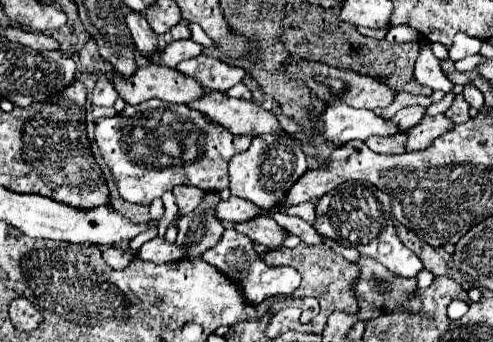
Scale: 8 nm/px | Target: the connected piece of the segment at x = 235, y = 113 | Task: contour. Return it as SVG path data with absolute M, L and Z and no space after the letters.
M212 90L202 98L188 102L190 108L202 112L210 120L226 126L232 134L278 134L280 124L278 120L264 108L254 102L230 98L224 92Z

